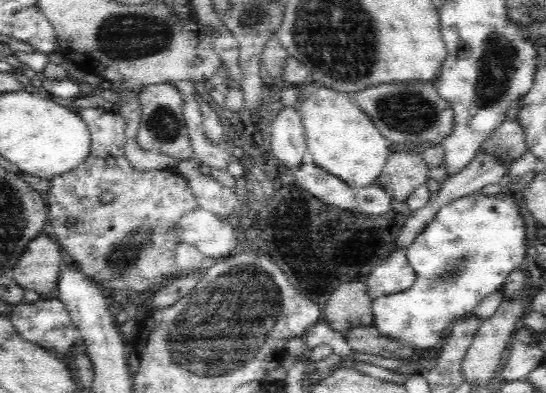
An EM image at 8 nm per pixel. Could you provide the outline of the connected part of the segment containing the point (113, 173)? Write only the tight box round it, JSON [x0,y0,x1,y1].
[45,109,197,292]

